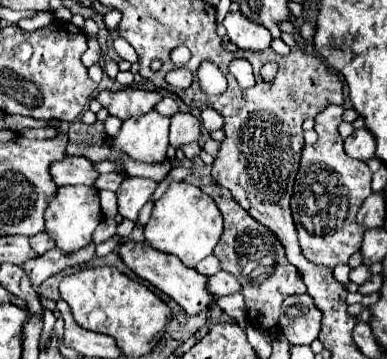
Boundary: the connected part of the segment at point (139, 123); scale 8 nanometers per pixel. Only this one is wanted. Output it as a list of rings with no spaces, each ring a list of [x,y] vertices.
[[[156,110],[138,118],[124,120],[120,136],[114,138],[112,142],[110,160],[116,160],[120,152],[126,152],[142,162],[150,164],[162,162],[170,146],[168,130],[170,130],[170,116],[162,116]]]

